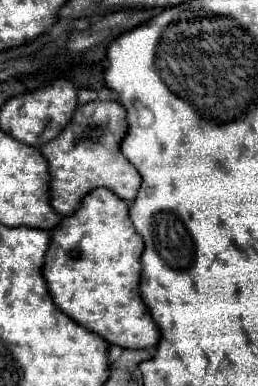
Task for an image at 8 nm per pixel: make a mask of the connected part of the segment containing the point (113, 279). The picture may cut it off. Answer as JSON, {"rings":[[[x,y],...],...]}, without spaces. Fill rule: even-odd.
{"rings":[[[93,189],[81,199],[73,215],[51,231],[51,245],[43,263],[43,279],[53,303],[81,327],[123,349],[149,349],[159,341],[157,325],[139,293],[139,257],[143,241],[129,221],[129,205],[109,189]]]}

